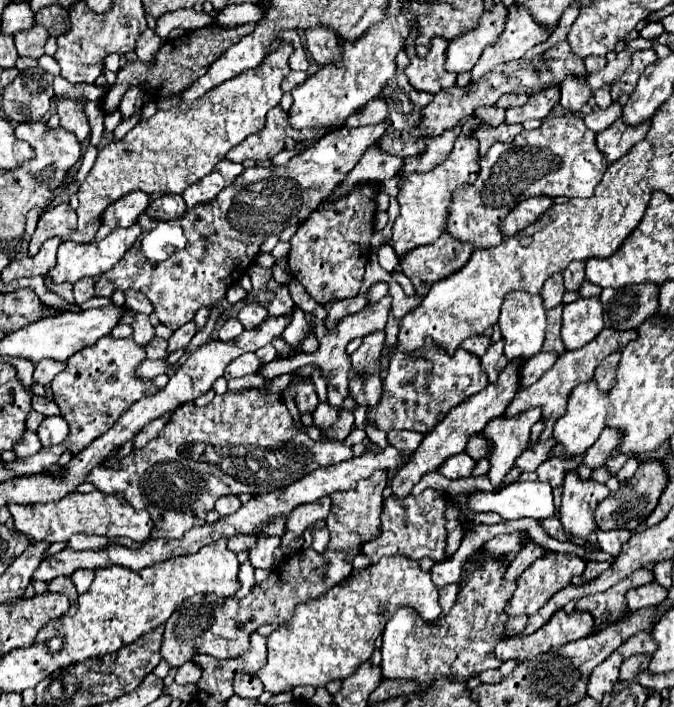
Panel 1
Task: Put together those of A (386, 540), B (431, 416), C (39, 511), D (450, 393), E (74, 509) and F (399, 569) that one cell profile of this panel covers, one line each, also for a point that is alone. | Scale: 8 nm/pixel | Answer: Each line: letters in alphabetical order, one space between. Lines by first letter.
A
B D
C E
F

